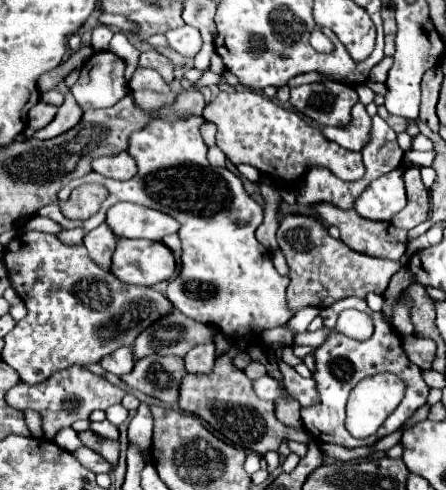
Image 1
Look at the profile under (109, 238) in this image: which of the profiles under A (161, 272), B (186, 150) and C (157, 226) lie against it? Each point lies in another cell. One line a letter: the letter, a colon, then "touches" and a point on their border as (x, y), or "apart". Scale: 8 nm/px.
A: touches (112, 254)
B: touches (96, 226)
C: touches (110, 229)

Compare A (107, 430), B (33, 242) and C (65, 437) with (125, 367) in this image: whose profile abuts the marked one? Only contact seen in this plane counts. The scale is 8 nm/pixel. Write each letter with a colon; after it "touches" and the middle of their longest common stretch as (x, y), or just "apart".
A: apart
B: touches (114, 350)
C: apart

